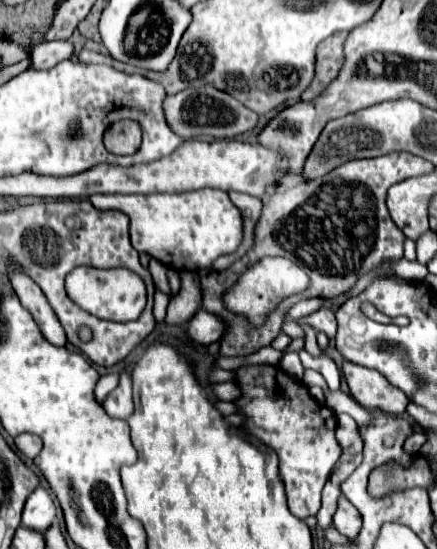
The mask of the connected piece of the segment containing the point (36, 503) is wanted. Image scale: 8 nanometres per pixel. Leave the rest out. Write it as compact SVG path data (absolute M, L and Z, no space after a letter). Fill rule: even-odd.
M37 487L25 503L21 525L29 527L31 531L45 533L45 529L49 529L53 519L55 519L53 499L49 497L49 493L43 487Z

